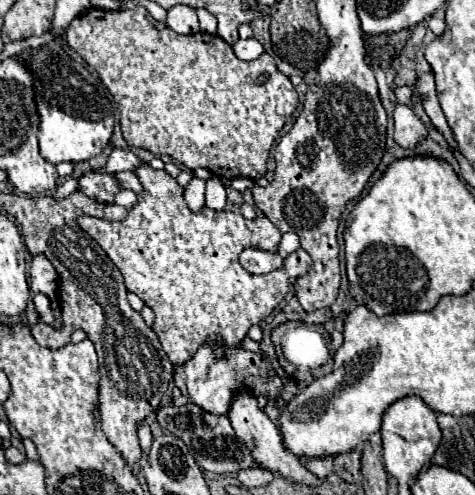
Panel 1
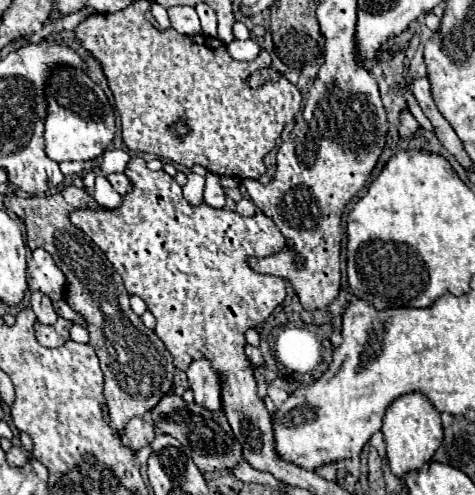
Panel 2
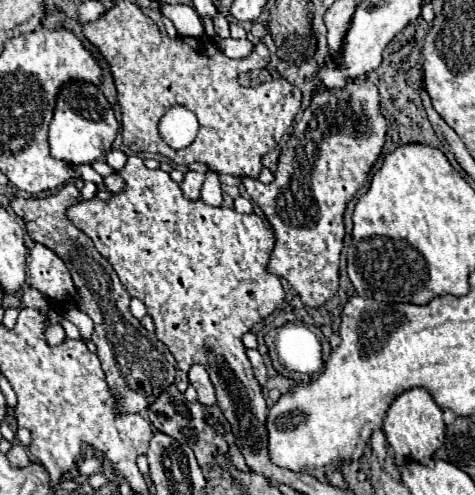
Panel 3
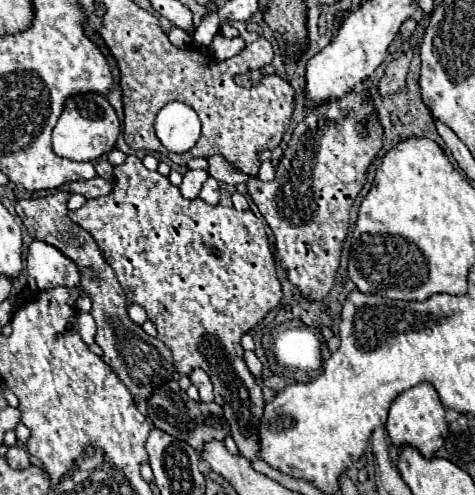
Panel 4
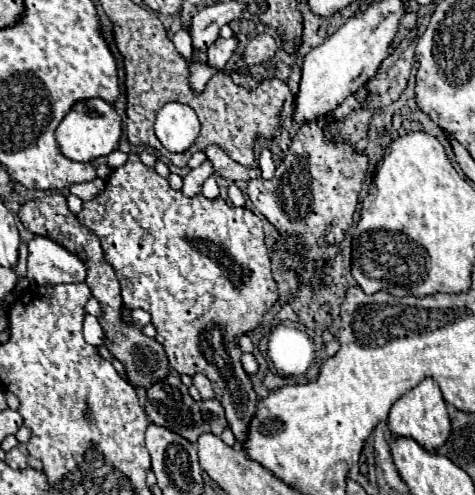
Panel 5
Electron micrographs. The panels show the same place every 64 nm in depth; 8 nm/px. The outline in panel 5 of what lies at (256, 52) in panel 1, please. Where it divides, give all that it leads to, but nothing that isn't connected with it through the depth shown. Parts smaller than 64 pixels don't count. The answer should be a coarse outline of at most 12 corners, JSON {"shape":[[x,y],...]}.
{"shape":[[218,38],[208,64],[222,70],[236,50],[236,38]]}

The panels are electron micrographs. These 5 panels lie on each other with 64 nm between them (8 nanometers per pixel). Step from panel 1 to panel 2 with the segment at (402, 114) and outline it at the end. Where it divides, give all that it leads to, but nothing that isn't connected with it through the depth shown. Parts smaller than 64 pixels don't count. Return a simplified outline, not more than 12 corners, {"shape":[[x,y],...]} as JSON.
{"shape":[[405,110],[400,115],[399,132],[410,138],[417,132],[417,120]]}

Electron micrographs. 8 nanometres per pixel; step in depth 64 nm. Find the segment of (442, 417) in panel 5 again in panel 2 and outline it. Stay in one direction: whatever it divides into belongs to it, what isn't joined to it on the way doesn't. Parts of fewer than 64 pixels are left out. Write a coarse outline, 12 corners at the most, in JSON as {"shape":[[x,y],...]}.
{"shape":[[422,392],[388,406],[382,424],[398,478],[428,464],[444,440]]}

